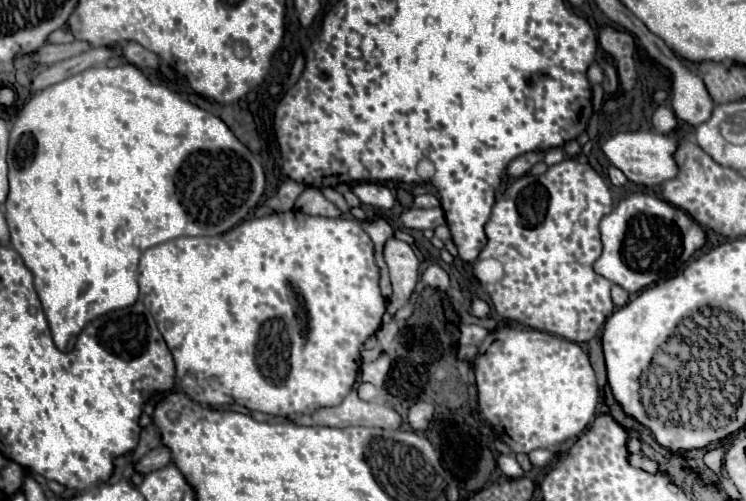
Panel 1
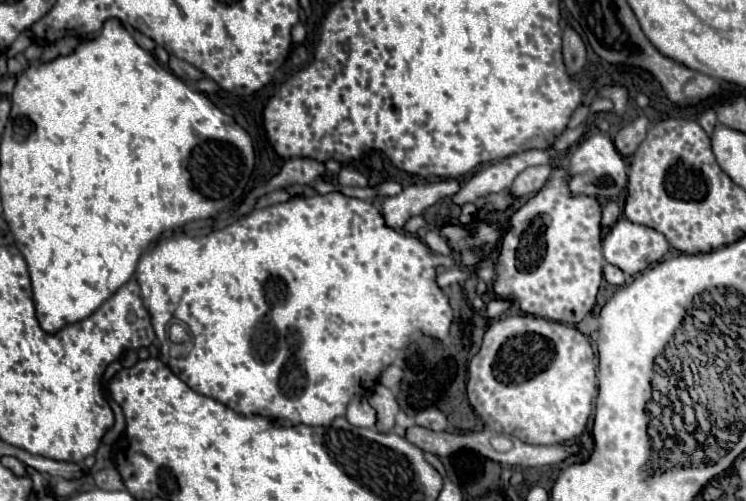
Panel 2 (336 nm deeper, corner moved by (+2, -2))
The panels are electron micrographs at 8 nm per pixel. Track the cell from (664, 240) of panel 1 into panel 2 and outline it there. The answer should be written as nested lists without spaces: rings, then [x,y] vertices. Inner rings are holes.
[[[620,218],[602,242],[604,258],[630,276],[660,262],[668,250],[670,246],[660,232],[632,224],[626,218]]]

